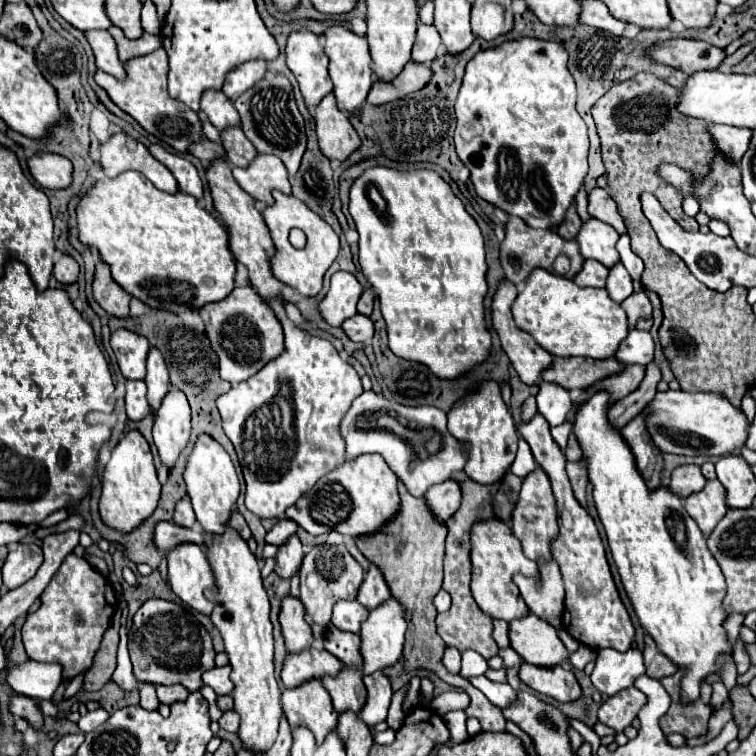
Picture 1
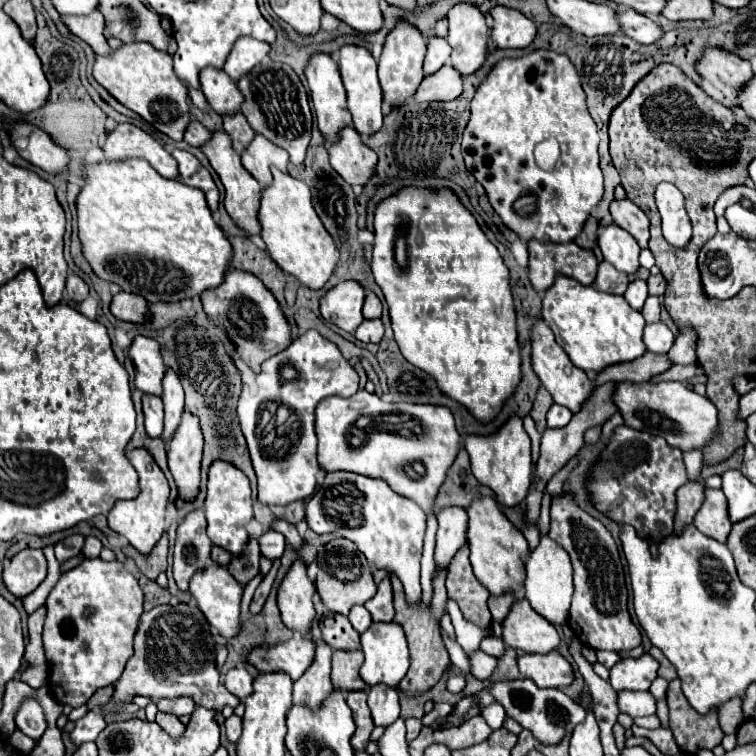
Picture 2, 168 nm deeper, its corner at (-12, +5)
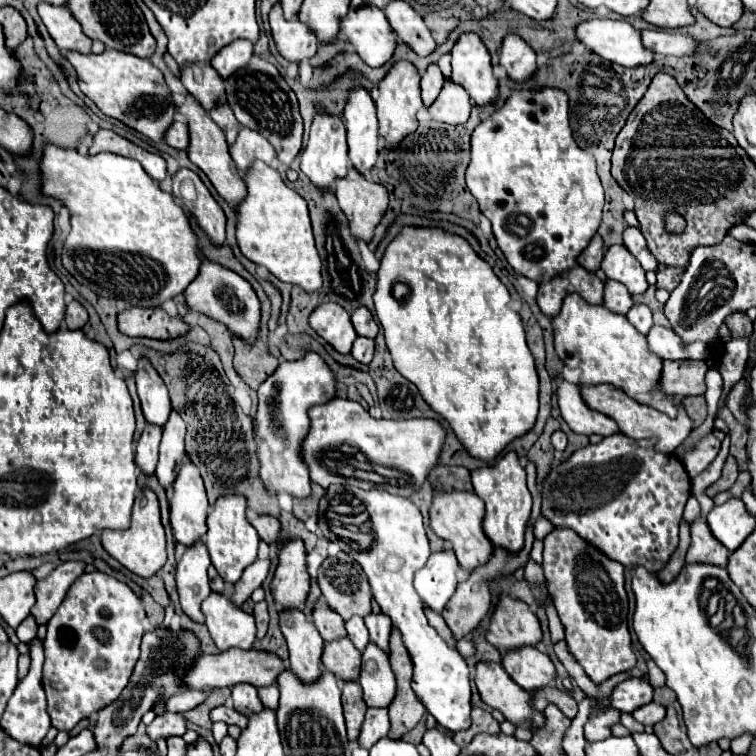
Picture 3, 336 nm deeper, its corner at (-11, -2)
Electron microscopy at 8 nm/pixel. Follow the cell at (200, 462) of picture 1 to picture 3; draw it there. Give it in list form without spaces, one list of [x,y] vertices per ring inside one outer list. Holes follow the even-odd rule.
[[[243,494],[241,496],[219,496],[213,506],[213,512],[207,516],[207,534],[203,542],[209,550],[213,566],[217,568],[219,576],[225,582],[237,582],[243,574],[243,568],[249,566],[257,558],[259,536],[257,536],[257,530],[249,524],[245,510],[247,510],[247,498],[243,498]]]

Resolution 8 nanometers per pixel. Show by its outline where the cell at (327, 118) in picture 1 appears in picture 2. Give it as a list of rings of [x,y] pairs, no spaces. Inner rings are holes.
[[[352,127],[344,129],[344,135],[340,135],[340,143],[332,143],[328,153],[332,169],[352,187],[364,187],[368,179],[376,175],[376,153],[362,143],[360,135],[356,135]]]

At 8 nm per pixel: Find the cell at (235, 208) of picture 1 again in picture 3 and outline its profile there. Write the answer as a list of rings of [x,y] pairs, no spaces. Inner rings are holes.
[[[191,96],[185,98],[185,102],[181,104],[179,112],[185,114],[187,120],[189,120],[191,144],[187,148],[187,154],[189,154],[191,162],[197,164],[207,174],[207,178],[211,180],[211,184],[215,186],[219,196],[235,210],[235,206],[239,206],[239,202],[243,202],[243,196],[247,196],[247,184],[243,182],[243,176],[239,174],[233,158],[229,156],[229,144],[225,140],[223,130],[219,130],[219,126],[209,118],[207,110],[203,110],[203,106]]]

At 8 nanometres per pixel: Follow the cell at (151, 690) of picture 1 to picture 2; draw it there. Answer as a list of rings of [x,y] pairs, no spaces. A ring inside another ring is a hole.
[[[158,713],[158,715],[156,715],[156,723],[158,723],[168,735],[174,735],[174,737],[182,735],[184,729],[186,729],[186,727],[180,723],[180,719],[176,719],[174,715],[168,715],[168,713]]]

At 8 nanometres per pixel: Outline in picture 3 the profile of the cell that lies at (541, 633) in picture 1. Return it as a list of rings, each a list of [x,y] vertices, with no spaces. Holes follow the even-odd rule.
[[[501,596],[489,624],[487,642],[499,652],[507,652],[519,646],[535,646],[541,638],[543,630],[535,612],[521,600]]]

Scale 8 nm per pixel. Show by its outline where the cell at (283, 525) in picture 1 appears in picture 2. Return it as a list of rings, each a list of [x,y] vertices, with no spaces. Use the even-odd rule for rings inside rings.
[[[268,531],[264,533],[260,539],[258,539],[258,545],[260,545],[260,555],[270,559],[270,561],[276,561],[282,557],[282,551],[284,551],[284,537],[276,531]]]

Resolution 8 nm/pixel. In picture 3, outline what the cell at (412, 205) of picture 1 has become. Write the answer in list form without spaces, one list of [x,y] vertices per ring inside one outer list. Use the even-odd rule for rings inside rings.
[[[403,226],[401,232],[385,248],[385,254],[381,258],[381,266],[379,266],[379,272],[377,272],[377,290],[373,294],[373,300],[375,300],[377,318],[379,318],[379,322],[385,330],[387,348],[393,356],[393,366],[397,368],[399,374],[403,374],[409,382],[413,382],[419,388],[425,402],[451,424],[453,432],[457,434],[457,438],[463,442],[463,446],[469,450],[471,456],[491,462],[513,438],[523,436],[525,432],[529,432],[533,428],[535,418],[537,418],[537,410],[539,410],[539,400],[537,400],[537,396],[539,396],[539,378],[537,378],[537,372],[535,372],[533,356],[531,356],[531,352],[525,344],[523,322],[521,322],[519,314],[513,312],[511,306],[509,306],[511,296],[509,296],[507,286],[497,278],[493,268],[471,248],[471,244],[465,238],[461,238],[457,234],[451,234],[447,230],[441,230],[441,228],[431,228],[431,226],[427,226],[427,228]],[[397,282],[403,282],[407,286],[407,294],[403,296],[403,300],[397,300],[395,294],[393,294],[393,288],[395,288]]]

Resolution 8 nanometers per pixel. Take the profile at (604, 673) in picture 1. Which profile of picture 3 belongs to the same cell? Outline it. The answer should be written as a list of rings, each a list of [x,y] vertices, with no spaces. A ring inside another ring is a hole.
[[[647,676],[627,678],[615,686],[611,694],[611,706],[615,706],[619,712],[633,712],[635,708],[653,700],[653,690],[655,688],[649,684]]]

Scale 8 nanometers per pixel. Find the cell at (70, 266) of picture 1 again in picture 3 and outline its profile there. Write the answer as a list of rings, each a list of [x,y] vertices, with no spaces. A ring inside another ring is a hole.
[[[71,300],[67,304],[67,316],[65,316],[65,320],[67,320],[67,328],[71,328],[71,330],[77,330],[77,328],[85,326],[85,322],[87,322],[87,310],[81,306],[79,300]]]

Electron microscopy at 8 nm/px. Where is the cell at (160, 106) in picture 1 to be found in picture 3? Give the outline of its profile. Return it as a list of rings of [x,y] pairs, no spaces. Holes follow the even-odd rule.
[[[105,50],[103,54],[65,52],[65,56],[71,60],[79,74],[81,92],[89,96],[103,114],[121,120],[123,124],[151,138],[153,142],[165,140],[167,126],[171,126],[171,122],[175,120],[177,106],[157,66],[153,66],[145,58],[119,50]]]

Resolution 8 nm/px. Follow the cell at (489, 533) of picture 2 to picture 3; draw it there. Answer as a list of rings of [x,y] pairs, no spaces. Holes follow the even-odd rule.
[[[451,492],[451,494],[437,494],[433,496],[433,504],[431,504],[431,510],[429,510],[429,516],[431,516],[431,528],[433,532],[451,542],[453,550],[455,550],[455,556],[459,560],[459,566],[467,572],[473,572],[475,568],[483,566],[495,546],[489,542],[489,538],[485,536],[483,532],[483,518],[485,518],[485,504],[483,500],[477,496],[477,494],[471,494],[471,492]]]

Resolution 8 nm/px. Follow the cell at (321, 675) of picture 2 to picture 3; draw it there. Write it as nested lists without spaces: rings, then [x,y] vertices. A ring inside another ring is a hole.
[[[285,610],[279,618],[281,632],[289,646],[291,672],[303,682],[313,684],[321,678],[321,654],[325,640],[301,610]]]

